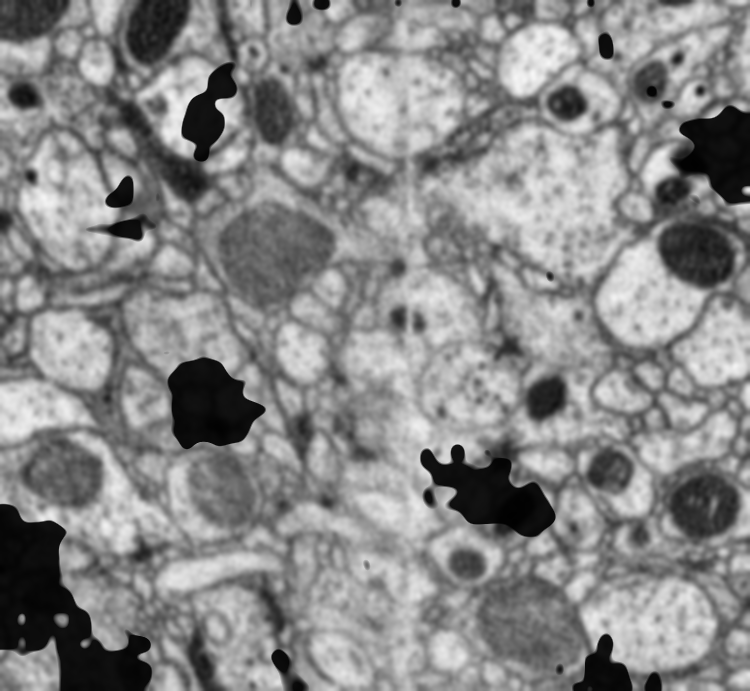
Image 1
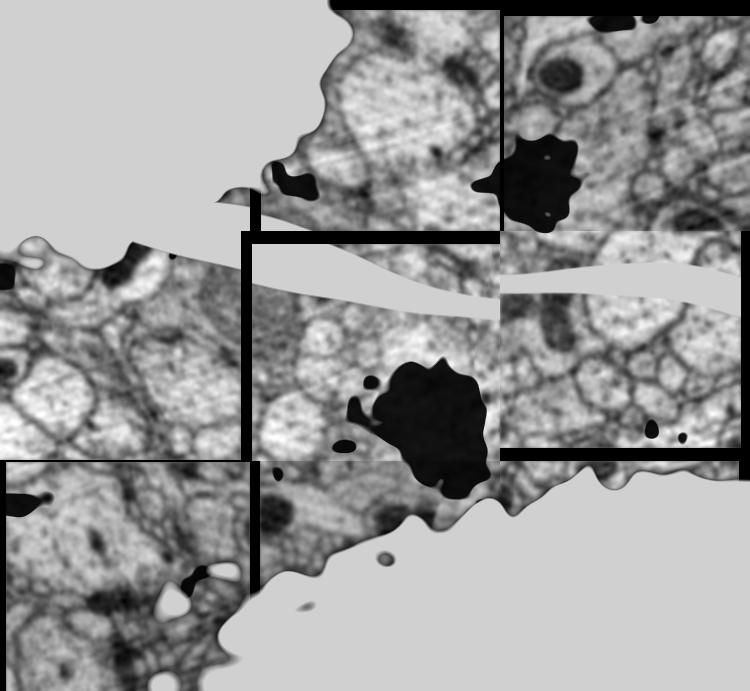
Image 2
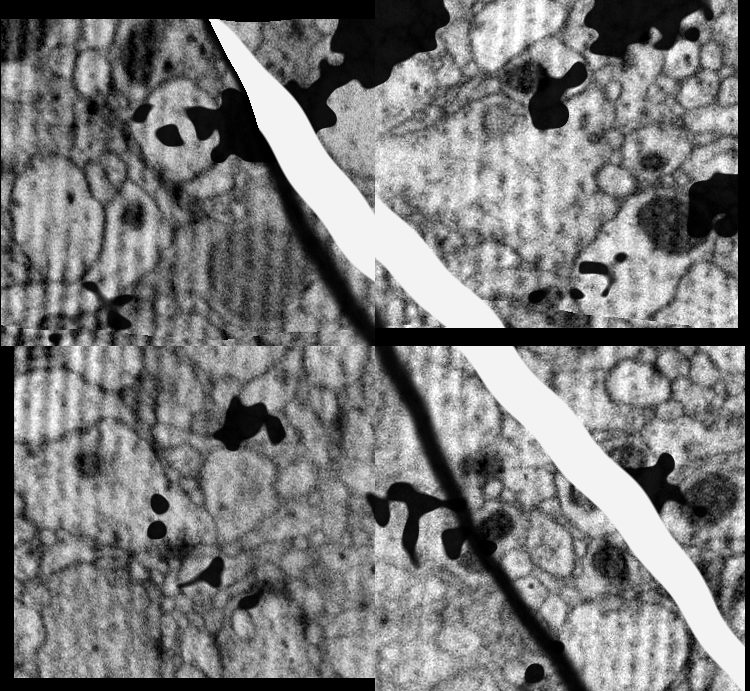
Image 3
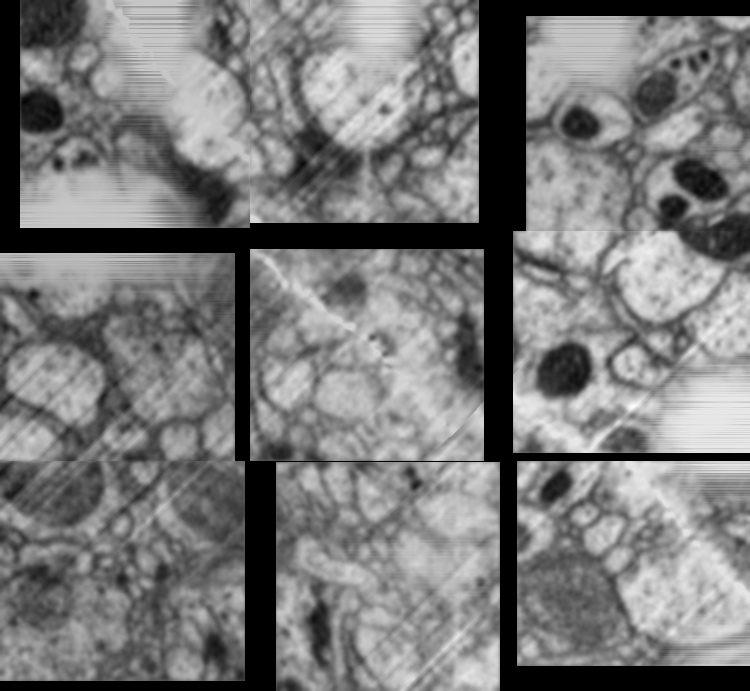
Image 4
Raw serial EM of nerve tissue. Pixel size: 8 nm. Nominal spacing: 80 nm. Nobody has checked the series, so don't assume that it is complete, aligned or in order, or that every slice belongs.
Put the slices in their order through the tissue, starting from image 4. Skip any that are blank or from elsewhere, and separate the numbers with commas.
4, 1, 3, 2

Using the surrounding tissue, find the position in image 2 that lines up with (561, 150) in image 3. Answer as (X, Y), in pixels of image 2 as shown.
(597, 156)

